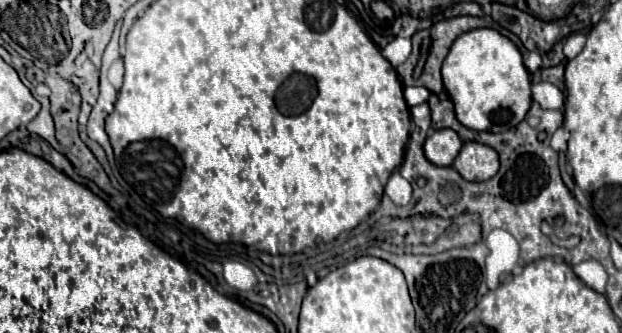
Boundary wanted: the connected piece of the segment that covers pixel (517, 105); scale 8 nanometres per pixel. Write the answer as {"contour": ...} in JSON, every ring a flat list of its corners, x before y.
{"contour":[[475,29,457,37,441,73,457,119,469,129,503,133,519,125,531,107,531,75,523,65,523,57,507,37,493,29]]}

